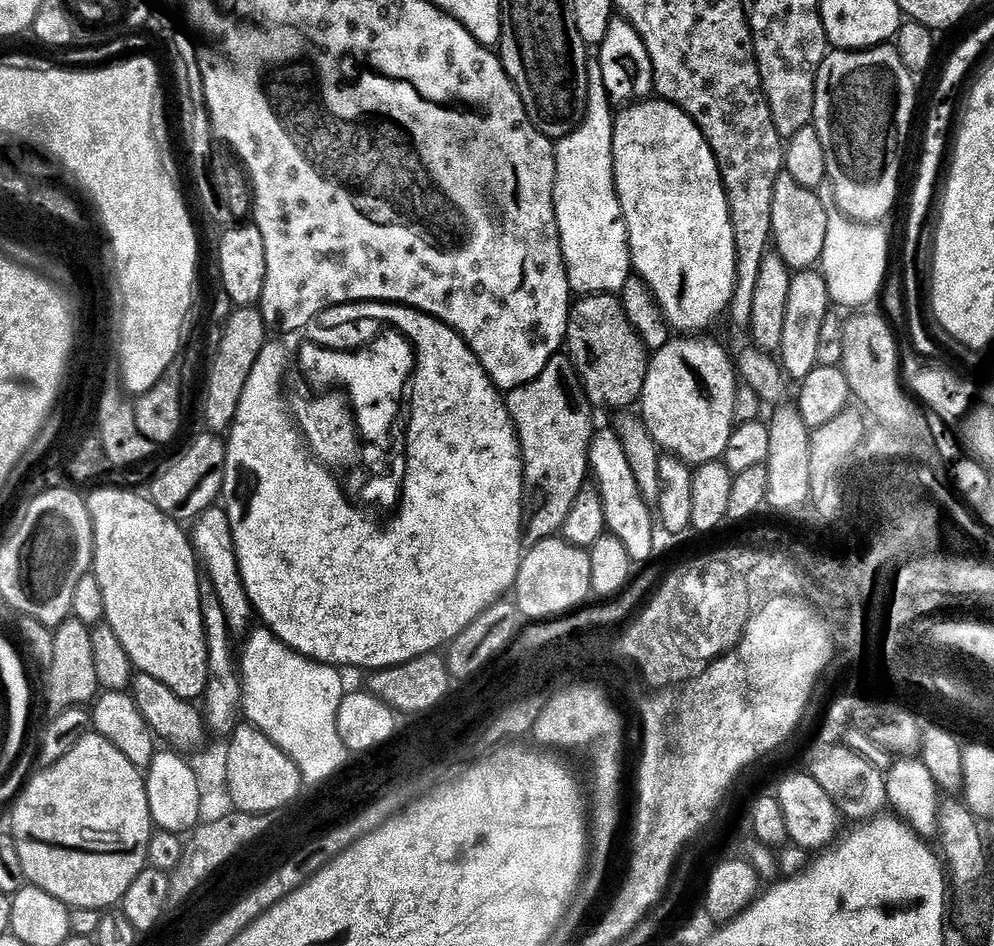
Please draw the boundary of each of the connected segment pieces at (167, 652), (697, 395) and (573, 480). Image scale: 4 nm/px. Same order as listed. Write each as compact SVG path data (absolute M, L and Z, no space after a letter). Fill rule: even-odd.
M96 488L92 493L87 493L88 513L92 515L92 537L94 538L94 554L92 555L92 567L98 578L98 586L102 586L102 602L106 602L104 618L106 623L112 627L114 634L126 646L126 654L130 654L133 669L137 673L150 674L162 686L170 686L174 694L178 694L183 700L193 702L199 701L204 695L204 687L208 684L208 643L204 637L204 623L202 622L202 606L200 605L200 581L202 579L201 569L198 567L198 552L192 547L192 541L187 531L183 532L175 524L169 513L158 510L154 502L147 495L136 492L127 492L124 488Z
M672 338L666 346L655 349L648 361L644 392L638 401L639 415L654 442L667 455L677 456L689 466L720 460L736 424L734 398L738 391L738 373L733 357L730 352L728 356L727 350L718 341L700 339L704 338Z
M557 354L554 358L550 358L550 362L546 362L546 370L542 370L542 374L538 374L538 378L534 378L534 382L526 382L520 388L511 389L507 393L506 403L512 423L516 425L516 436L520 439L520 454L524 458L524 535L522 540L531 549L544 539L555 537L563 529L566 522L566 514L570 514L570 506L574 506L574 498L578 498L578 494L586 486L587 480L584 479L589 479L590 476L588 451L592 445L594 435L594 427L592 428L594 409L592 403L588 400L586 390L582 386L580 376L576 373L572 357L567 354Z

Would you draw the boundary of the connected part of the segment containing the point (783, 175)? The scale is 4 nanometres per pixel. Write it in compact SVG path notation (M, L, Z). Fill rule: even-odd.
M786 170L780 173L778 182L774 182L772 238L775 251L792 270L815 269L826 246L826 210L820 201L819 191L794 182Z

